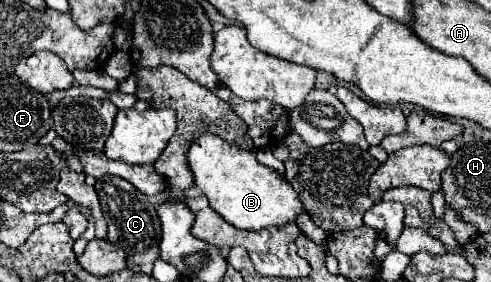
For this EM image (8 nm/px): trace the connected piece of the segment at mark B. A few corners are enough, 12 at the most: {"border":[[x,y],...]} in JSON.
{"border":[[200,135],[194,185],[230,225],[258,231],[304,211],[254,151]]}

